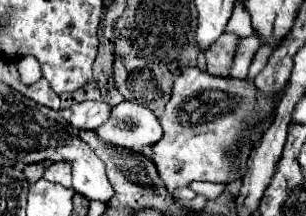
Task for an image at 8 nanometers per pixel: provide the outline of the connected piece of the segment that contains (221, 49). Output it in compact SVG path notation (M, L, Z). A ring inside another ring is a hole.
M223 33L221 39L217 39L213 43L213 47L209 47L209 51L205 53L205 61L207 61L207 73L217 77L231 77L231 65L233 59L237 55L237 47L239 47L241 37L235 33Z

